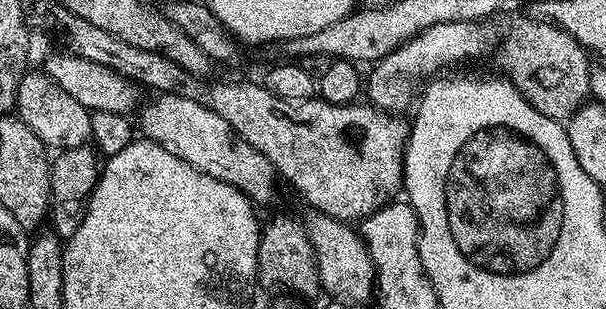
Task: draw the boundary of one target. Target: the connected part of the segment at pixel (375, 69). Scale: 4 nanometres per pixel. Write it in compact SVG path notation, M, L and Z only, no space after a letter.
M454 22L453 24L435 24L427 28L413 40L401 44L389 56L370 67L371 75L365 78L365 98L370 105L388 112L403 112L411 102L411 90L403 82L415 82L434 75L441 66L457 62L463 58L475 58L482 54L483 46L490 42L493 34L488 23Z

